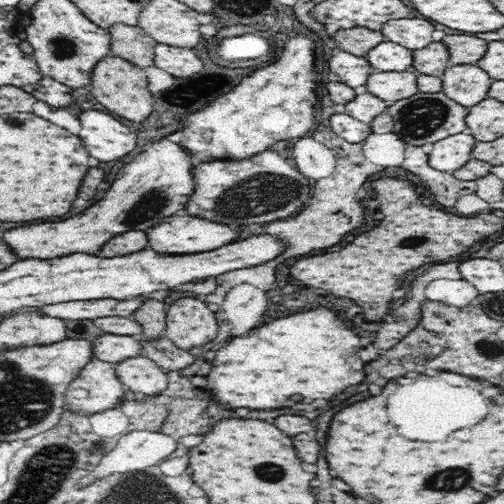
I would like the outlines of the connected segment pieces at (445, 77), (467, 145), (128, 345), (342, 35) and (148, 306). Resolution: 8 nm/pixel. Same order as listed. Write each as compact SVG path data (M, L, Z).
M477 64L448 66L441 76L442 92L458 104L470 108L488 98L492 78Z
M467 132L447 136L432 144L429 165L440 172L452 173L462 168L471 158L475 138Z
M103 333L91 342L93 357L113 365L142 354L139 337Z
M354 27L337 31L333 39L340 50L364 57L369 50L386 40L381 31L373 31L366 27Z
M149 297L134 311L130 318L142 327L142 334L146 340L158 340L165 334L166 301Z

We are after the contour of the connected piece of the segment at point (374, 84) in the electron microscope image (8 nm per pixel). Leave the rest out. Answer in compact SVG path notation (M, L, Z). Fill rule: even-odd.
M376 72L368 77L366 90L389 105L397 100L414 96L419 90L416 74L402 72Z

